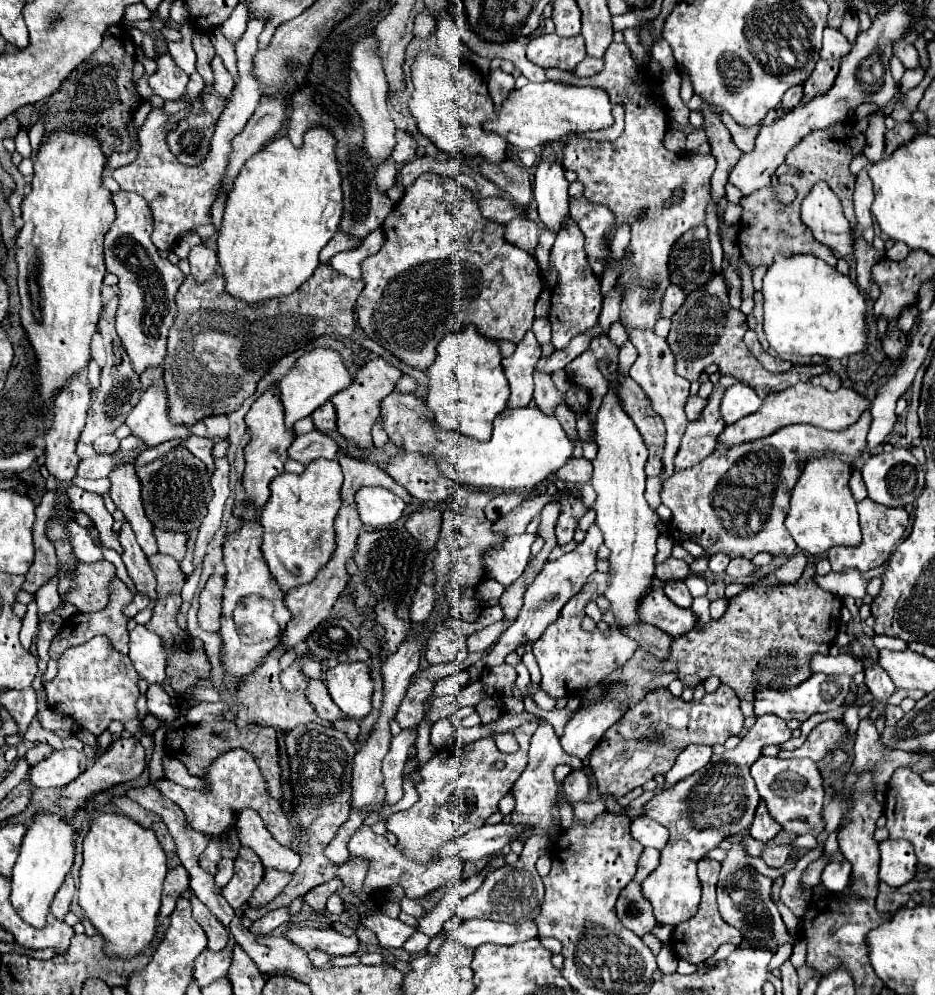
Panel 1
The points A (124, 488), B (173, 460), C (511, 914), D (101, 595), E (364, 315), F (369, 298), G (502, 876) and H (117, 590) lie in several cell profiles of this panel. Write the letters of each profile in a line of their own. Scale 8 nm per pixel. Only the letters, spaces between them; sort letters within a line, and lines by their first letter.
A
B
C G
D
E F
H

